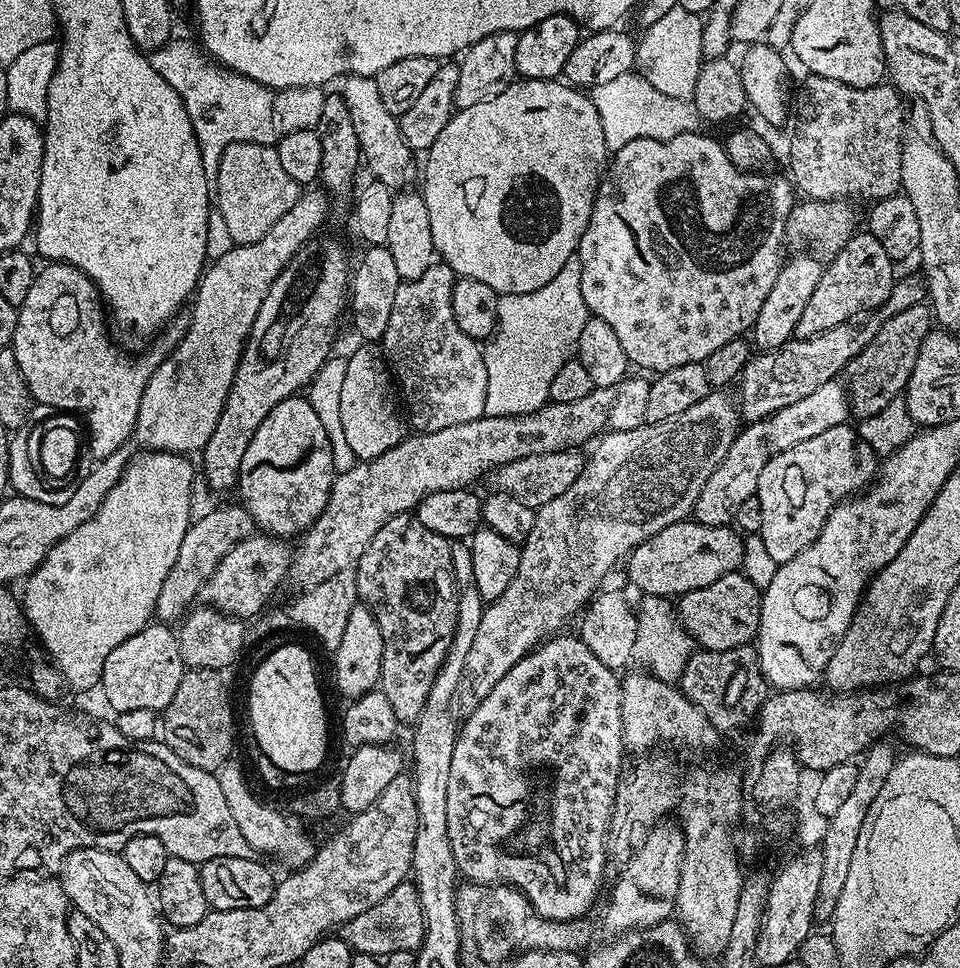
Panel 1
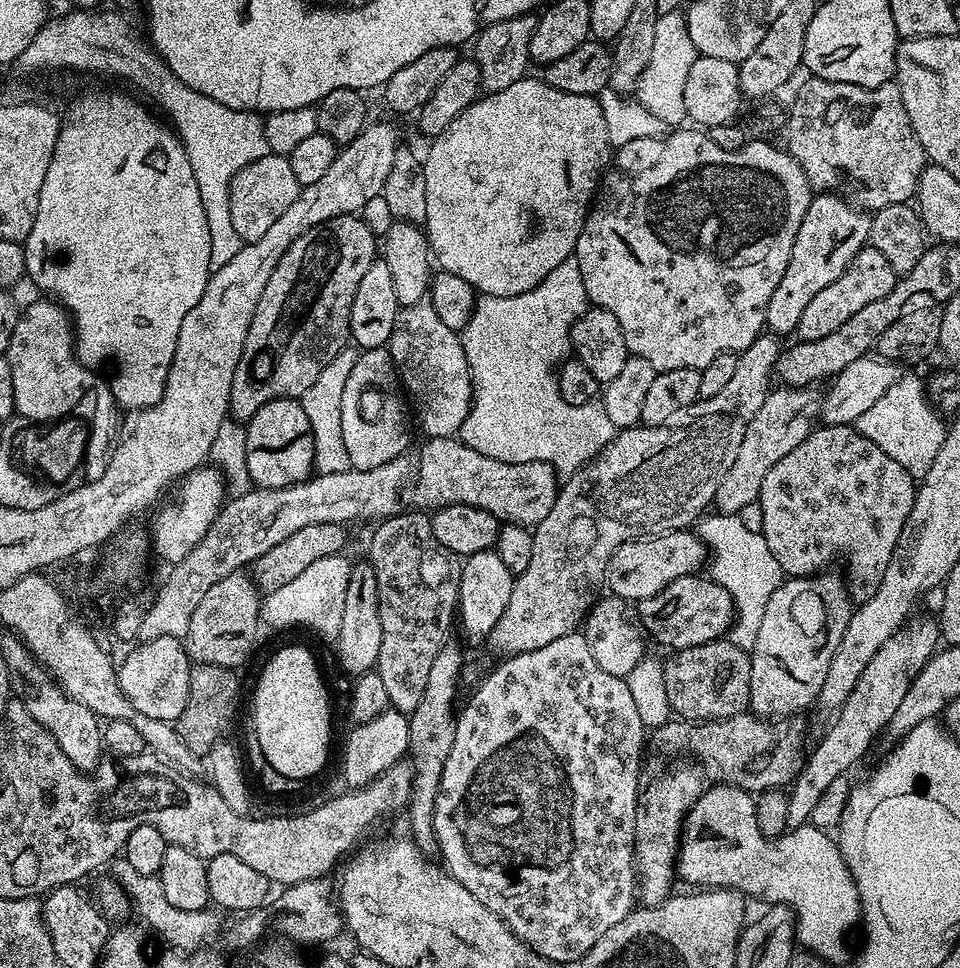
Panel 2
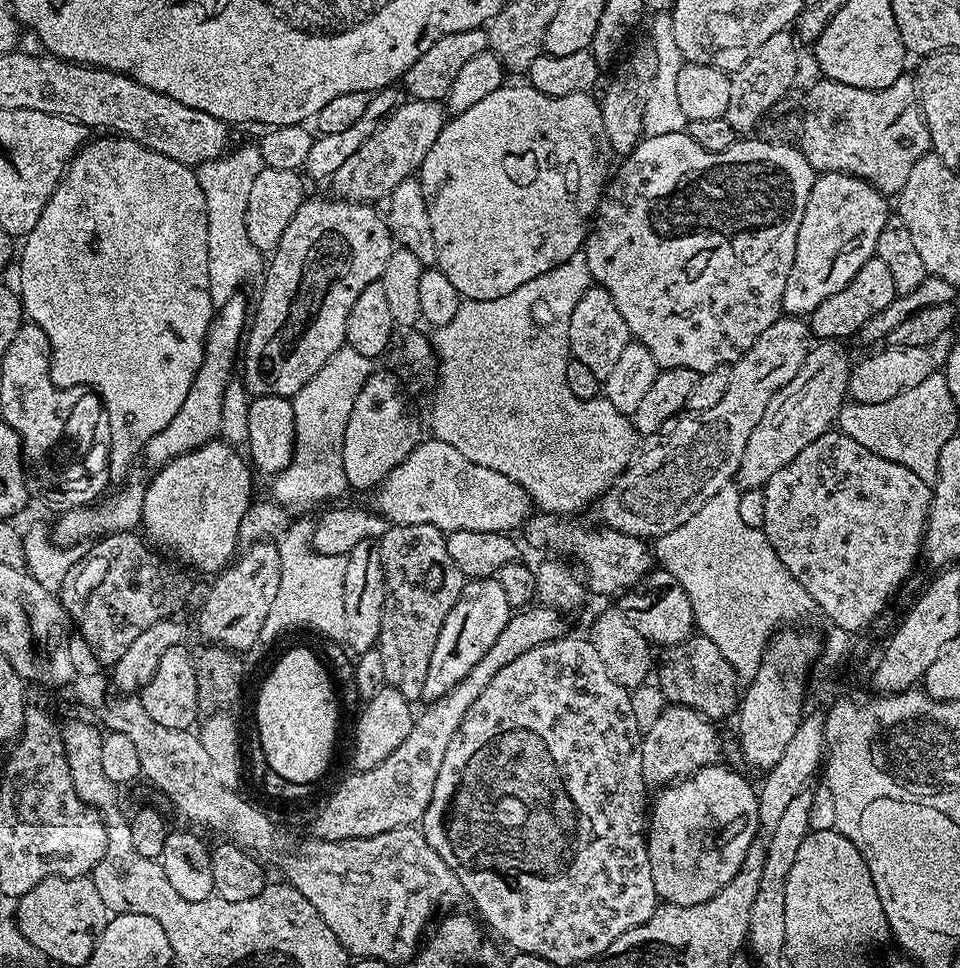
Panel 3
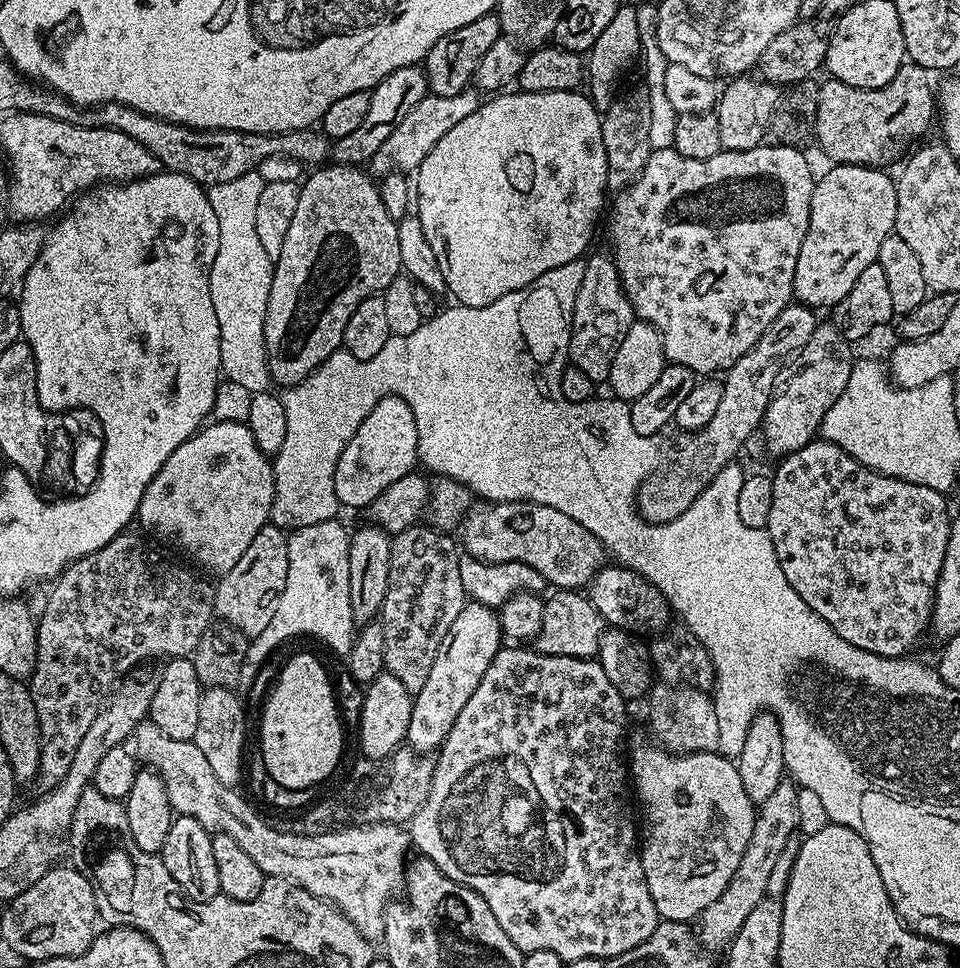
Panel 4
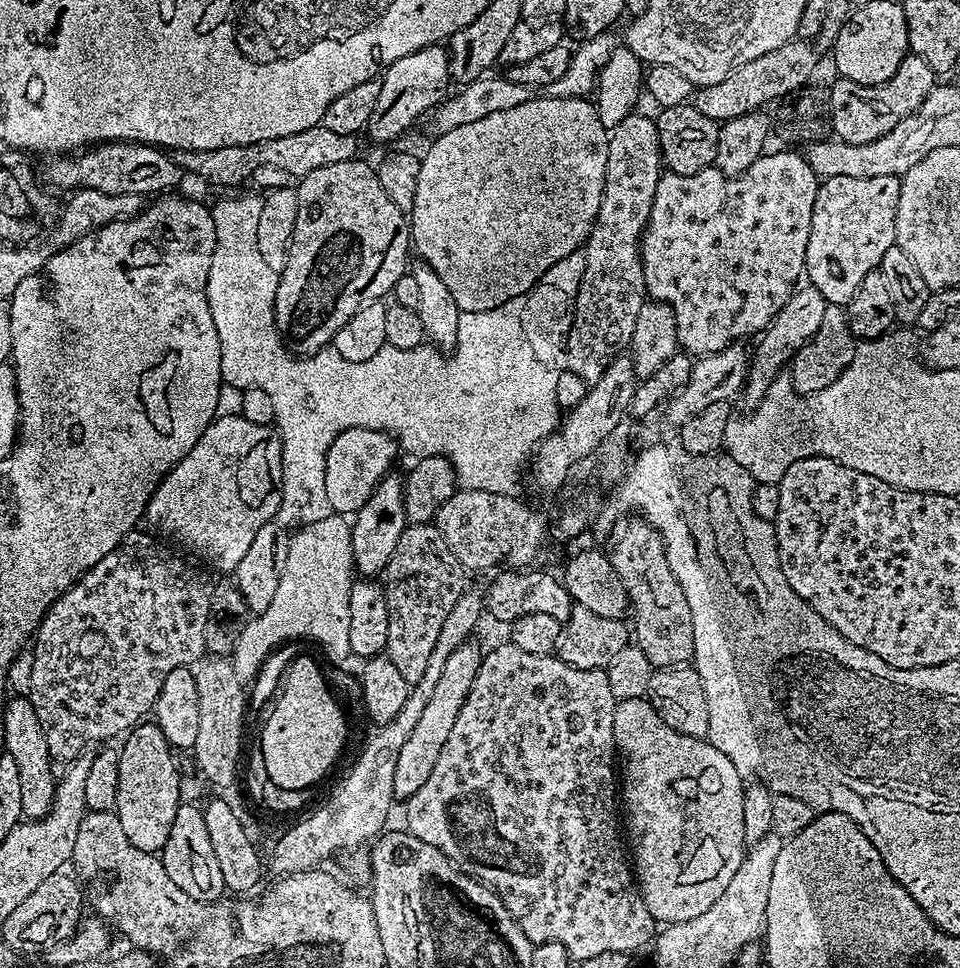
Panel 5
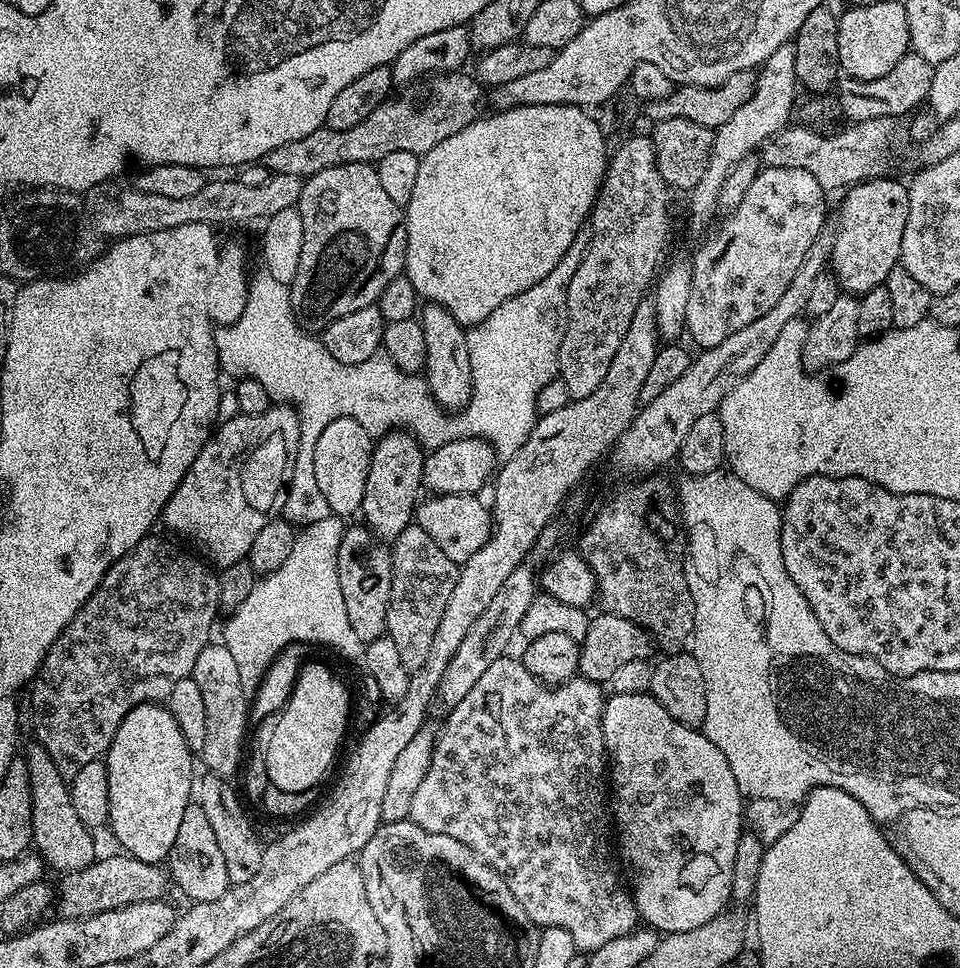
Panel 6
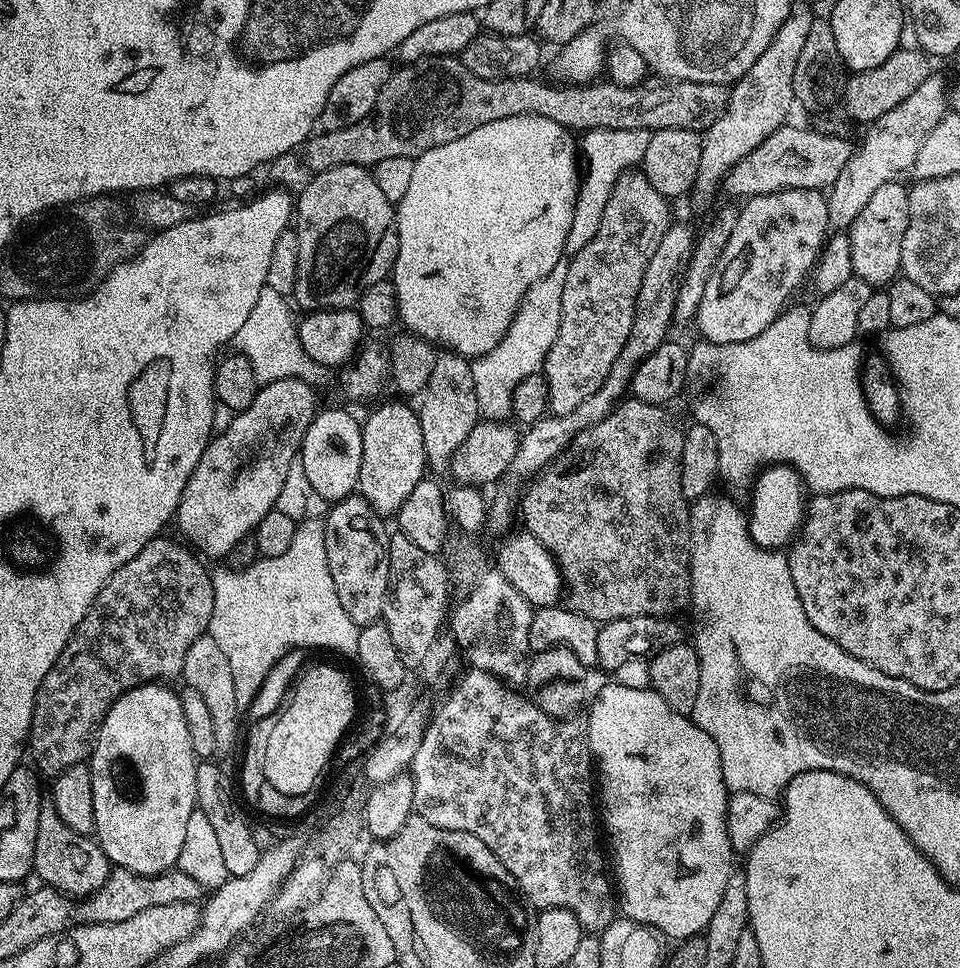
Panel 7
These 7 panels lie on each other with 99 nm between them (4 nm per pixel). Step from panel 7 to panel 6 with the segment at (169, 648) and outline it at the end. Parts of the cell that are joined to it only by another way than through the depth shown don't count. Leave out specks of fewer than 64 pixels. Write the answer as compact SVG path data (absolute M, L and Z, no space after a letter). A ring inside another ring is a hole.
M156 534L145 536L125 556L114 561L110 570L106 570L96 593L83 604L78 610L78 614L74 614L72 621L62 630L58 639L50 646L46 658L40 663L40 669L30 684L30 689L32 688L32 724L36 727L35 739L46 750L46 754L50 754L50 762L54 762L54 766L58 766L58 774L62 774L64 780L72 781L74 774L78 774L78 770L82 770L82 766L86 766L86 762L101 759L111 749L114 734L120 729L122 718L126 718L126 714L131 708L137 708L140 704L167 701L170 690L174 690L176 683L182 682L182 678L191 676L194 662L198 660L198 654L210 642L211 636L208 635L212 632L212 623L216 620L220 602L220 591L216 581L217 573L203 559L197 558L195 555L192 556L187 556L182 549L175 548L174 545L167 544L164 540L159 540Z

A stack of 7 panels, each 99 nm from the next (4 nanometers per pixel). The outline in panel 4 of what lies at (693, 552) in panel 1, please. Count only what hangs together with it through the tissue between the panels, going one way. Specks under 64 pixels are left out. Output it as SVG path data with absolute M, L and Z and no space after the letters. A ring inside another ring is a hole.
M529 500L477 503L464 515L458 540L467 555L488 564L522 562L538 570L545 585L556 590L583 589L606 564L604 547L586 526L578 526L574 518L562 514L562 510L554 510L554 506L542 506Z

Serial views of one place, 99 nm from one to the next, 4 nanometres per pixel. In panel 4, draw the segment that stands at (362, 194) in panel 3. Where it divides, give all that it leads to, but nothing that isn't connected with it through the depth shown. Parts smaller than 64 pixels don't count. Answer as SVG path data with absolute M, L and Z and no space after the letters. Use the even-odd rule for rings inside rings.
M472 86L449 96L424 96L422 102L418 102L418 106L414 106L414 110L410 110L410 114L402 118L402 122L398 122L397 128L390 133L390 138L386 138L382 146L378 146L378 154L374 154L370 162L371 175L379 178L392 172L415 173L426 154L430 154L430 150L438 146L438 138L442 138L453 126L458 126L458 122L474 114L474 110L478 110L481 103L481 93Z

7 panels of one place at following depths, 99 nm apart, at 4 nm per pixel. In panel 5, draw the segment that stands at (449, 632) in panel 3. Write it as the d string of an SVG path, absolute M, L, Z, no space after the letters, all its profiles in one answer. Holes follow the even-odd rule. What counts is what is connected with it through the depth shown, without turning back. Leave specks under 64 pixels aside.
M475 642L458 646L450 658L446 658L446 666L434 686L434 694L430 702L426 702L426 710L418 717L410 738L402 742L402 750L398 750L398 766L394 766L394 797L397 801L406 802L430 778L434 766L438 762L438 754L442 754L442 746L446 746L446 738L450 738L450 730L458 718L458 710L462 710L462 702L466 702L466 694L470 694L470 686L474 686L474 678L480 669L482 648Z

